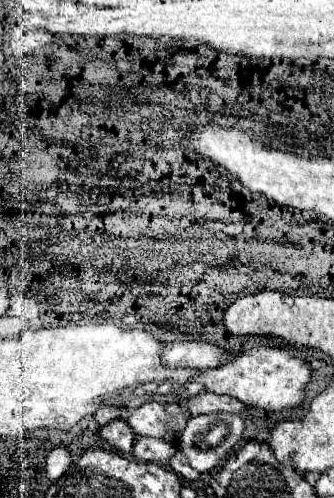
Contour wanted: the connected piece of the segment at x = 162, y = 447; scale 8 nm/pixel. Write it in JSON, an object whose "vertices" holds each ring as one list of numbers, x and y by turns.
{"vertices":[[137,437,135,445,133,445,133,455,139,461,169,465,169,457,173,457,173,453,177,453,177,447,169,445,167,441,161,441,161,439]]}

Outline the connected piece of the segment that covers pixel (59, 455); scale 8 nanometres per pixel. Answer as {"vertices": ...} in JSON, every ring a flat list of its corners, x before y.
{"vertices":[[55,447,49,457,47,457,47,465,45,465,45,473,51,481,57,481,65,471,67,467,71,465,71,457,69,457,69,451,65,447]]}

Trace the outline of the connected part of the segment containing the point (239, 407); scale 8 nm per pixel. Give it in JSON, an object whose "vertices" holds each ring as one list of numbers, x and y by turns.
{"vertices":[[199,393,199,397,193,397,187,401,187,409,193,417,213,413,213,411,229,411,229,413,241,413,247,409,245,403,229,397,229,395,215,395,215,393]]}

